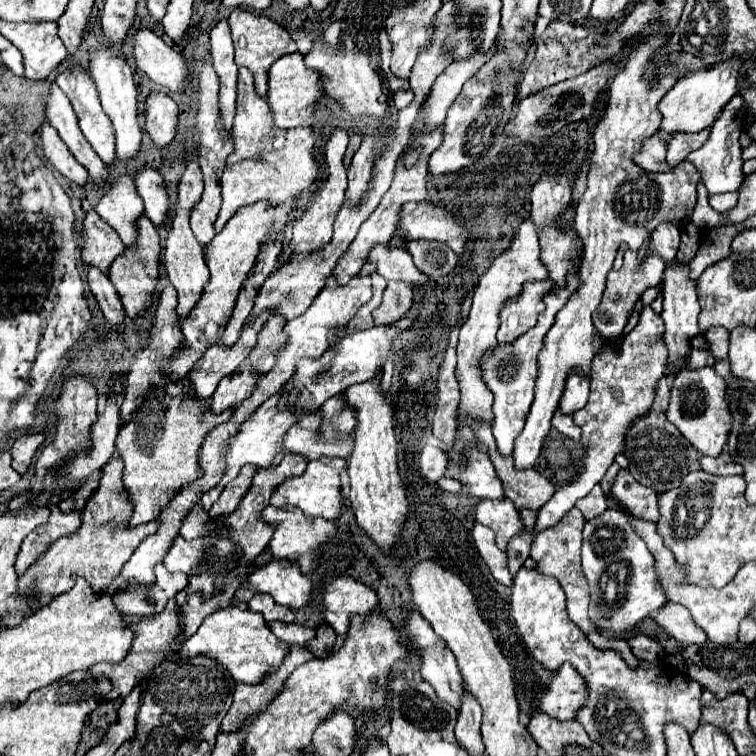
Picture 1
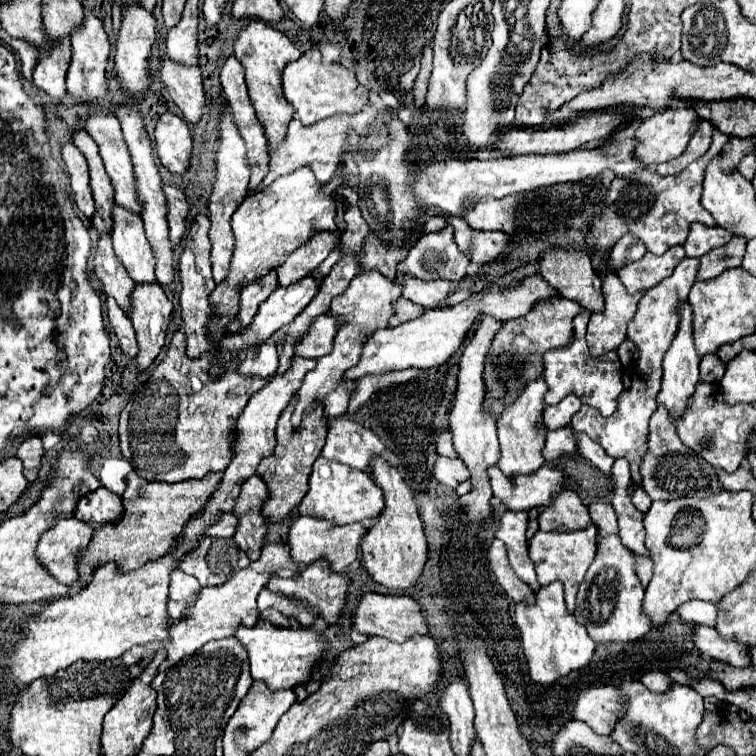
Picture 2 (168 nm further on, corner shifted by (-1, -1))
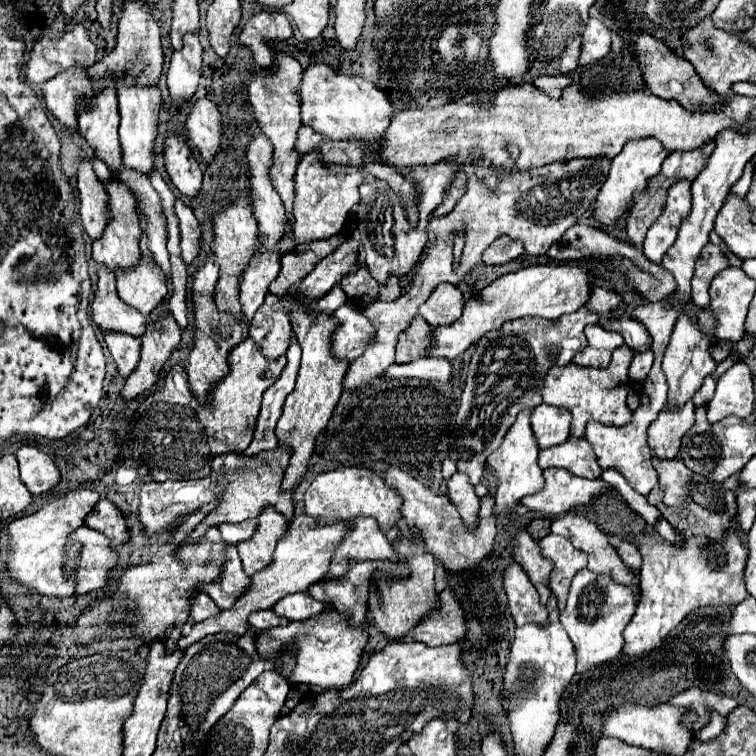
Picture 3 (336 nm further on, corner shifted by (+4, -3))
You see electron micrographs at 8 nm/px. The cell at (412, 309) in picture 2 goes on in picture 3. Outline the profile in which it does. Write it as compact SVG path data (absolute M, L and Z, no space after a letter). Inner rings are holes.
M416 316L398 338L396 362L408 364L416 358L428 358L428 338L432 338L432 328L424 322L424 318Z

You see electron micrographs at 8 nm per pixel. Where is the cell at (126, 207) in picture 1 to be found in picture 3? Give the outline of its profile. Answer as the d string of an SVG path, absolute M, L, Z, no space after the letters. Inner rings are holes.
M144 258L136 268L118 270L118 296L144 316L150 316L166 296L166 274L158 266L150 266Z

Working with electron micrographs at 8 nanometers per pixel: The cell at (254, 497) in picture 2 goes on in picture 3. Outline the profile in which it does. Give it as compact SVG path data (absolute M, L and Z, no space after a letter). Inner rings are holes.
M268 506L258 516L258 522L260 522L260 526L258 526L256 534L250 540L240 542L236 546L238 554L242 558L246 576L256 574L264 566L268 566L268 562L272 562L276 542L288 532L288 520L280 512L276 512L272 506Z

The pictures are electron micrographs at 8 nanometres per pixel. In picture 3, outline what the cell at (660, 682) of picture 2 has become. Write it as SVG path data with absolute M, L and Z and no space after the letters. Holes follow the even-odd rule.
M690 688L690 690L674 696L670 702L686 706L686 708L694 708L694 714L696 714L694 732L696 734L710 722L710 712L716 710L722 716L728 716L738 706L738 702L734 698L728 698L728 696L722 696L716 692L696 690L696 688Z

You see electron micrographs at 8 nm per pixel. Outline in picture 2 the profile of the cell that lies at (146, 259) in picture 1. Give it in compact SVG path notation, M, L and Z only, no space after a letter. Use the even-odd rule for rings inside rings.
M159 282L137 284L131 292L131 306L127 310L129 320L137 332L137 366L147 370L165 344L165 332L171 320L173 304L167 300Z

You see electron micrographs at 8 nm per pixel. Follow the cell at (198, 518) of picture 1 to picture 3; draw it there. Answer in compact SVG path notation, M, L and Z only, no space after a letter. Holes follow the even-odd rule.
M256 518L254 520L244 520L244 522L238 522L238 524L220 524L220 534L222 534L222 540L228 542L228 544L238 544L238 542L244 542L246 538L252 538L252 534L256 532Z

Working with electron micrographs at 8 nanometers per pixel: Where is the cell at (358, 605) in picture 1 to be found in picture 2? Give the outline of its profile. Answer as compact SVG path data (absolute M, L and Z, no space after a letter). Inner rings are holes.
M365 592L357 598L357 608L351 614L351 630L367 636L385 636L395 642L405 642L413 634L427 634L427 624L421 616L419 604L413 598Z

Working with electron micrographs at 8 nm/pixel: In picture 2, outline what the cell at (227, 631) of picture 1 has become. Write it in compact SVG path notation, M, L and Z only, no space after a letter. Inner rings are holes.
M257 620L253 628L237 628L233 634L241 646L249 654L249 670L253 680L263 680L269 690L279 690L279 688L293 688L297 684L303 684L311 676L311 668L321 662L325 646L321 644L321 636L311 630L287 630L287 628L277 628L267 620Z

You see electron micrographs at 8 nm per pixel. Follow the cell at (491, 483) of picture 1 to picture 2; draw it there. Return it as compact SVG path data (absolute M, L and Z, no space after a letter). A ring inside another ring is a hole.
M497 466L487 468L493 496L509 510L531 510L549 504L549 498L563 488L563 474L557 468L541 466L533 476L509 480Z

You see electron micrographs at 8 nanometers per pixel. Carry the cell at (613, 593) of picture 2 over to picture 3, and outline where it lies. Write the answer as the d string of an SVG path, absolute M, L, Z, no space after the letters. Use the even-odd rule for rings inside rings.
M588 568L580 570L574 576L568 602L564 612L560 614L560 620L576 648L578 672L594 670L596 666L614 660L622 652L624 646L622 632L626 624L632 620L634 610L636 610L636 600L628 586L620 586L610 576L594 574Z

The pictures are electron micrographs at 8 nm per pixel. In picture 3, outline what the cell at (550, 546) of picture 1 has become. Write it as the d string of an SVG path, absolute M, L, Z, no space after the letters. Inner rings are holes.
M548 534L540 540L542 554L554 562L554 570L550 574L550 590L558 598L558 608L564 610L568 586L576 572L586 568L586 554L576 550L566 538L558 534Z

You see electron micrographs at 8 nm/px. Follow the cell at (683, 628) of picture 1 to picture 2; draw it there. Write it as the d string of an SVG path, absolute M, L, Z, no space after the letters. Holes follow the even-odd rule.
M691 624L691 628L693 628L693 642L701 654L705 654L713 660L729 662L733 666L749 664L749 648L747 646L743 646L739 642L723 640L721 636L717 636L715 628L709 628L705 624Z

